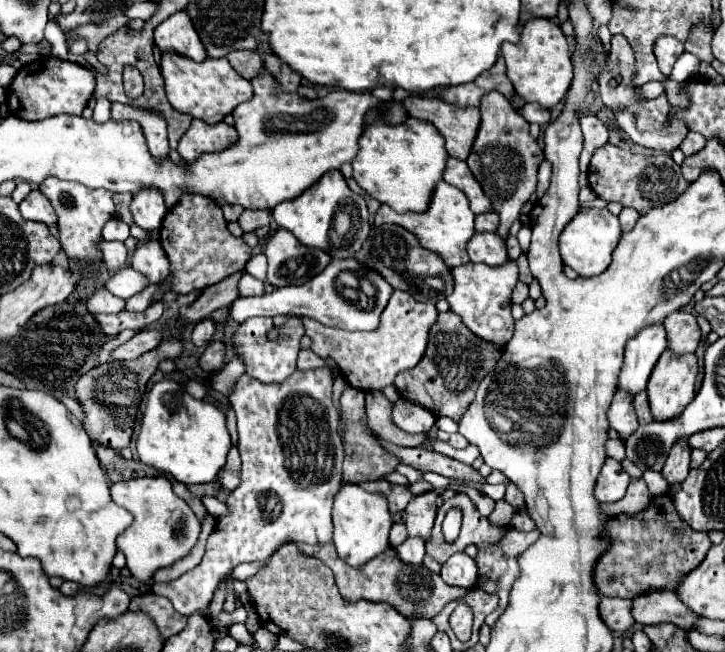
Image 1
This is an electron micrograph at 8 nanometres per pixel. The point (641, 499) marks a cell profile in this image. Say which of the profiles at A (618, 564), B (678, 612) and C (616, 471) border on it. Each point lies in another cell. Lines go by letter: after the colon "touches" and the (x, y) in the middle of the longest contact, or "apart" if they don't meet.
A: touches (635, 514)
B: apart
C: touches (621, 498)

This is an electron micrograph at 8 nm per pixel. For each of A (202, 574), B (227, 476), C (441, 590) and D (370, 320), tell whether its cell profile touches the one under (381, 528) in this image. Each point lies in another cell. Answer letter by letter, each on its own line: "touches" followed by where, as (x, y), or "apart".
A: touches (331, 512)
B: apart
C: touches (348, 563)
D: apart

